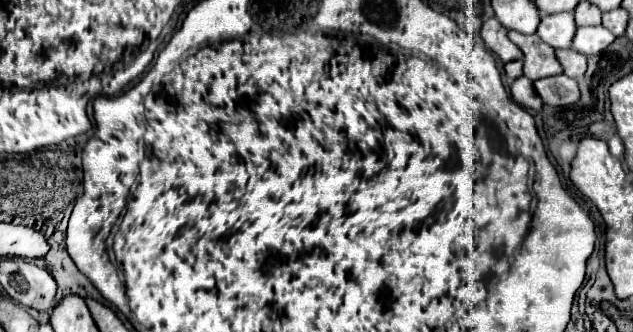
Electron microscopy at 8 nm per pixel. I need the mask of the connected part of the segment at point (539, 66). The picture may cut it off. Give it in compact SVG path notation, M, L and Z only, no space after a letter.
M510 31L508 37L524 53L524 75L528 79L536 81L540 77L550 77L550 75L564 73L560 61L554 55L554 49L550 45L546 45L540 39L538 33L524 35L524 33L518 33L518 31Z

